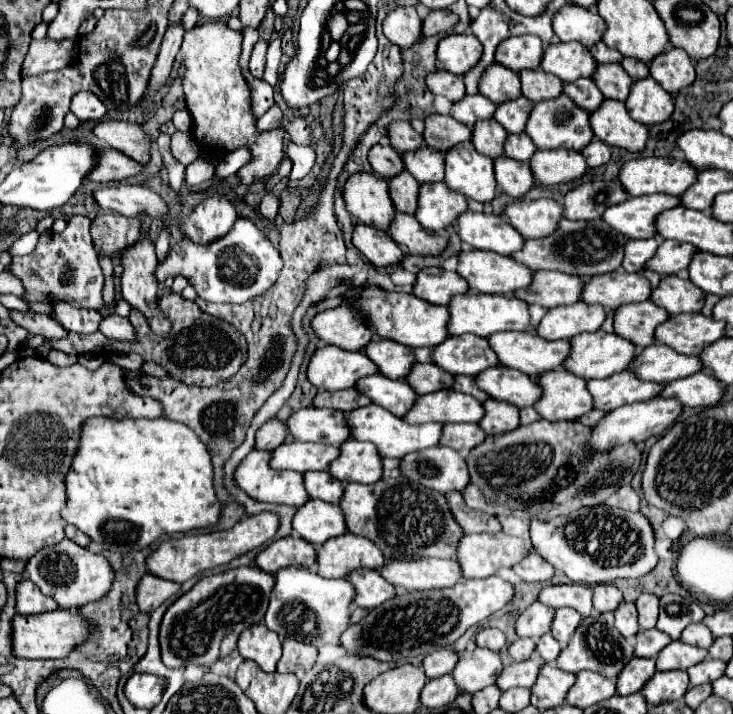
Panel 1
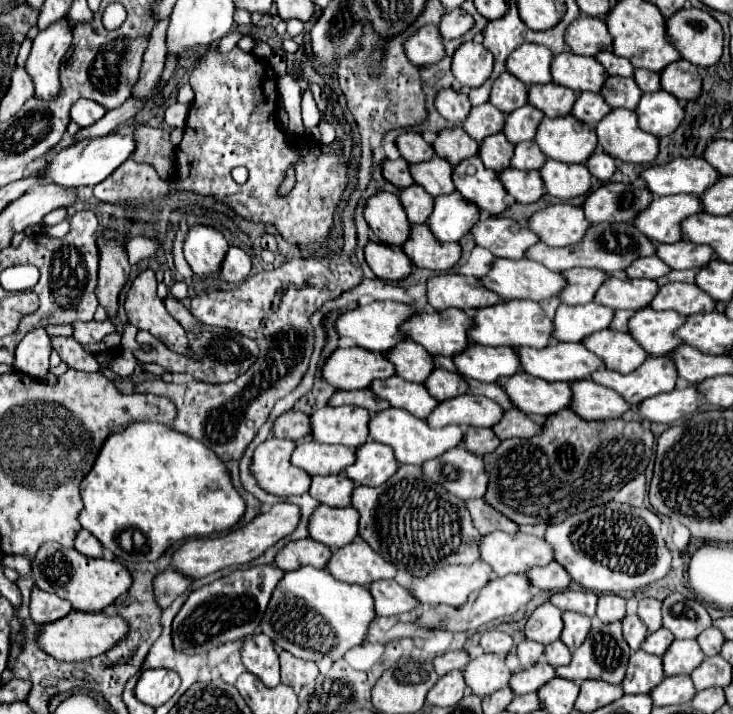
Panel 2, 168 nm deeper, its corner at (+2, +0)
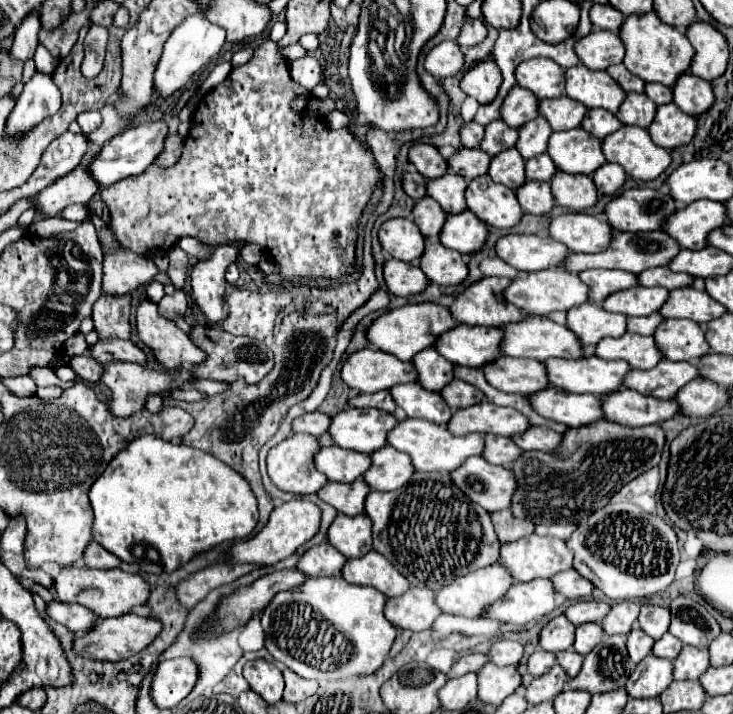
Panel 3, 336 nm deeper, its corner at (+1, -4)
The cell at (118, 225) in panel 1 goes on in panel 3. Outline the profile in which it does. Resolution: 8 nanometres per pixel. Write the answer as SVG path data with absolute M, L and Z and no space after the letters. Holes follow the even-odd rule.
M102 292L94 304L92 320L100 338L130 338L130 294L106 296Z

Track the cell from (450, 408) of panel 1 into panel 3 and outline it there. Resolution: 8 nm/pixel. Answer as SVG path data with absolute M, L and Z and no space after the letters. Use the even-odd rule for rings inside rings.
M490 402L474 404L470 408L460 408L454 412L454 420L446 424L446 428L454 436L464 436L470 432L486 434L492 432L496 436L512 436L524 432L528 428L526 416L522 416L514 408L502 408Z

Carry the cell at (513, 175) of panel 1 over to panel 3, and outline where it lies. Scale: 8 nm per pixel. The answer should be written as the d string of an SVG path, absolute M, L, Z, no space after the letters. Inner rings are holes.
M526 180L516 196L526 214L548 214L554 206L550 184L538 184L538 180Z

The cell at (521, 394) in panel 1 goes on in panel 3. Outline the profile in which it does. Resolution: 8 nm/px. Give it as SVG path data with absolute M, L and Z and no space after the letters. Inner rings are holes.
M546 388L546 392L536 392L534 396L528 396L530 406L540 416L566 424L570 428L586 426L602 418L600 398L590 394L570 394L560 388Z

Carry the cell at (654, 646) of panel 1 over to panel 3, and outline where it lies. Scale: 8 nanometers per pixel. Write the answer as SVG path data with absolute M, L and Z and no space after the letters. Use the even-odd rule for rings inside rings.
M666 632L660 640L656 640L656 642L654 642L652 654L654 654L654 656L658 656L658 658L674 660L674 658L678 656L680 648L682 648L682 642L680 642L676 636L672 636L670 632Z

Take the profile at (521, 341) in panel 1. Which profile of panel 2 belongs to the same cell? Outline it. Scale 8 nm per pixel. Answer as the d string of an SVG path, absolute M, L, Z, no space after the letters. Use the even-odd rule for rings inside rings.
M557 342L543 350L517 348L517 354L521 356L521 364L525 364L527 374L547 382L585 380L605 366L603 360L583 344Z

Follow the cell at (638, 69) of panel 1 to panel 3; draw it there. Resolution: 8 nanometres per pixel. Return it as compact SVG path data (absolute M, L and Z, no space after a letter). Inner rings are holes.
M646 84L644 92L654 104L668 104L668 102L672 102L672 90L666 88L664 84Z

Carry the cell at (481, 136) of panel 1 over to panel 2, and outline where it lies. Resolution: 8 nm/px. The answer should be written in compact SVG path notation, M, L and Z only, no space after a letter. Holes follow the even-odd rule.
M499 132L499 136L489 136L481 142L479 158L483 160L485 168L489 168L493 172L503 172L505 168L511 166L513 150L515 150L515 146L509 144L509 140L505 140L505 134Z

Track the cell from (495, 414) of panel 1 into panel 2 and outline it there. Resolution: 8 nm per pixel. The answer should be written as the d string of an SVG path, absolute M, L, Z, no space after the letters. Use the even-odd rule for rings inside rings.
M513 408L513 410L505 412L505 420L501 420L501 424L493 426L493 432L501 440L507 440L507 438L531 438L531 436L537 436L537 432L541 432L541 426L535 424L521 410Z

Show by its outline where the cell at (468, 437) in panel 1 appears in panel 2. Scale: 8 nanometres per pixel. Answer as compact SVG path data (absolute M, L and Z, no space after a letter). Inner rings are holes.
M467 428L463 442L469 452L479 454L479 456L493 452L493 448L497 448L501 444L501 440L495 436L495 432L491 428Z

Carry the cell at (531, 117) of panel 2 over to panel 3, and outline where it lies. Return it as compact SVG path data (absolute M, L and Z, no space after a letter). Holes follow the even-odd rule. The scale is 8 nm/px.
M536 116L534 120L526 122L522 128L518 128L518 142L516 142L518 152L526 160L536 156L536 154L546 152L550 132L552 132L552 128L544 116Z

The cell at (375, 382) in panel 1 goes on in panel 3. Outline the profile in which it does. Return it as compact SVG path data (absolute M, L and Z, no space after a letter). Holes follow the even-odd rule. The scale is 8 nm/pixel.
M418 382L398 384L388 390L398 404L410 418L430 420L434 424L446 424L452 416L452 408L444 402L440 392L430 392L422 388Z

